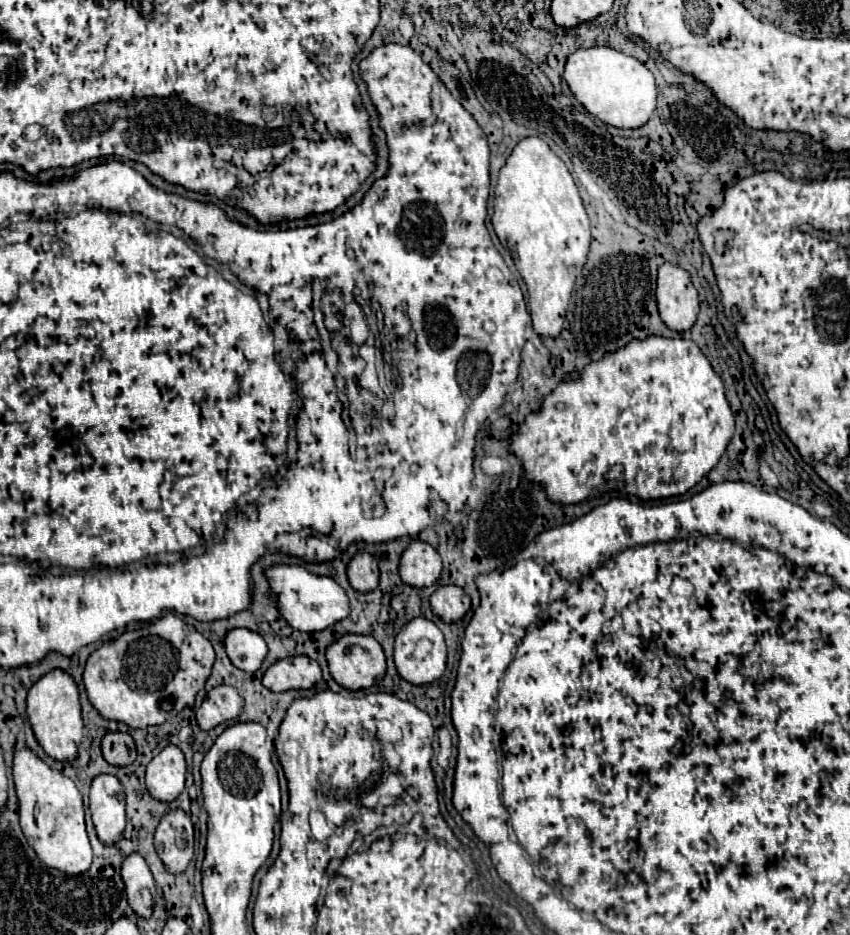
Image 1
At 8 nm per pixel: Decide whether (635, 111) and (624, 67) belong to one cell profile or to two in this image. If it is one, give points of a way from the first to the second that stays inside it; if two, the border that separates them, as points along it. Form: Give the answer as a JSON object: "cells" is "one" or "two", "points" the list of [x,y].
{"cells":"one","points":[[630,89]]}

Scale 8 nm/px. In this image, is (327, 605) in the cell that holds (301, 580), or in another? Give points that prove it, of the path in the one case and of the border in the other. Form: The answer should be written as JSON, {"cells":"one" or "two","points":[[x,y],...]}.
{"cells":"one","points":[[316,595]]}

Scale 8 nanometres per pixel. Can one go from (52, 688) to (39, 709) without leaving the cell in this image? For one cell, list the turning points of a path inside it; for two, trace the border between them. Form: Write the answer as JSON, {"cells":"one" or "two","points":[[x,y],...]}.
{"cells":"one","points":[[50,701]]}

